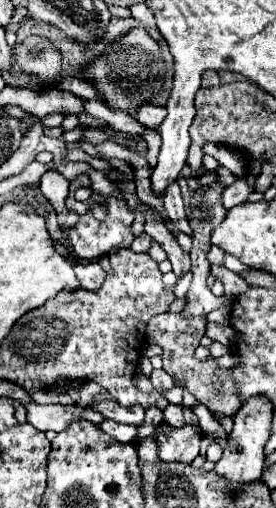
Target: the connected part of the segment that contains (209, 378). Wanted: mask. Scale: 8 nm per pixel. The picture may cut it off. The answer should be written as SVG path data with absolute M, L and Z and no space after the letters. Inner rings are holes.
M160 313L158 317L154 317L146 329L146 341L148 343L156 343L158 347L162 347L162 361L164 361L164 369L176 379L176 381L184 381L186 389L200 401L204 403L210 411L222 411L226 415L234 415L240 399L236 397L238 389L234 385L234 381L228 377L228 369L220 369L216 365L216 359L206 359L206 361L198 361L194 359L194 351L200 345L200 339L206 331L206 319L204 317L182 317L176 313Z

